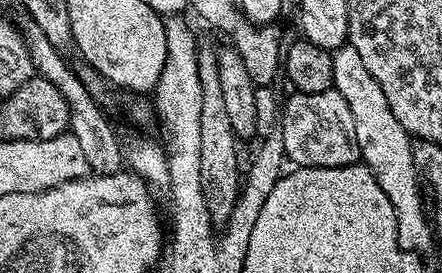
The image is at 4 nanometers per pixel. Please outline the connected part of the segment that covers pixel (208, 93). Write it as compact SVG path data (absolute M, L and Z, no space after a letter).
M201 43L196 50L198 62L198 82L202 82L202 114L200 115L200 181L202 182L202 198L206 198L206 210L210 214L213 225L223 226L228 223L234 210L236 200L242 187L242 172L240 176L240 156L236 153L238 141L230 126L230 117L226 114L226 105L222 95L222 78L218 78L217 49Z

